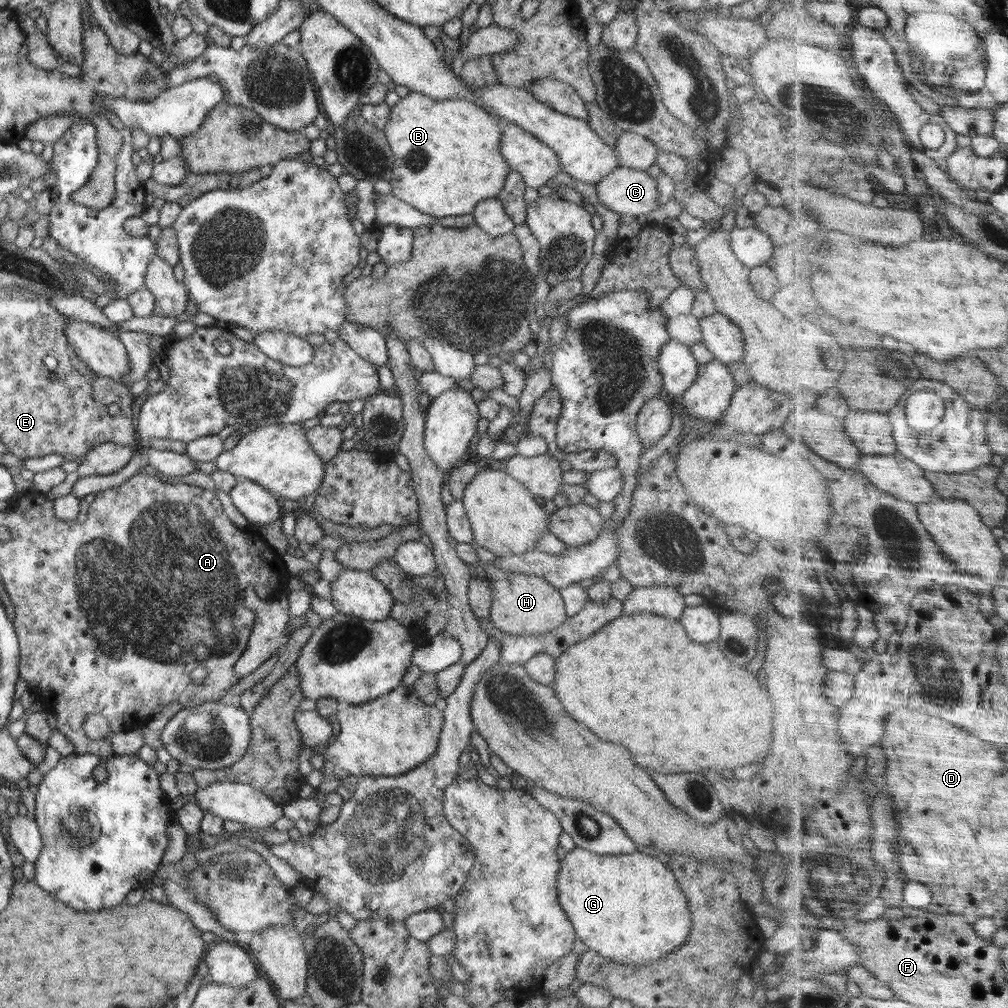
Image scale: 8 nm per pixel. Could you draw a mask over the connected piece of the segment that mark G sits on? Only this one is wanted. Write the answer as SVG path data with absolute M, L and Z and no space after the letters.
M574 847L559 861L557 895L560 906L588 950L623 965L645 965L686 942L690 909L674 873L659 859L639 851L632 854L598 854Z

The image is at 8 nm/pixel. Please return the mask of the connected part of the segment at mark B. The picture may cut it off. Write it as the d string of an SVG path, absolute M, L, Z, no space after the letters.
M411 92L390 108L390 120L383 130L394 156L391 194L434 218L472 214L480 200L495 198L510 172L500 151L501 130L500 120L475 103L465 99L434 100Z

